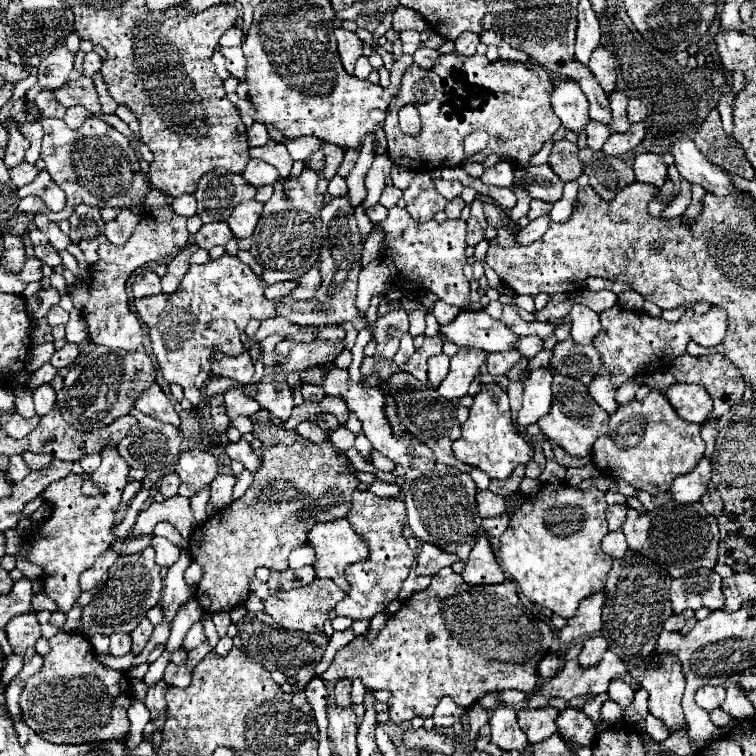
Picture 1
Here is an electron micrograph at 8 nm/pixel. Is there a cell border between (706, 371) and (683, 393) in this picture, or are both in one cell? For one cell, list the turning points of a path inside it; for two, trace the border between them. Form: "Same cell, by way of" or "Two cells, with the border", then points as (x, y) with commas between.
Two cells, with the border (676, 382), (701, 384), (706, 387), (708, 394), (710, 394), (713, 400), (713, 410), (708, 414), (705, 423)

